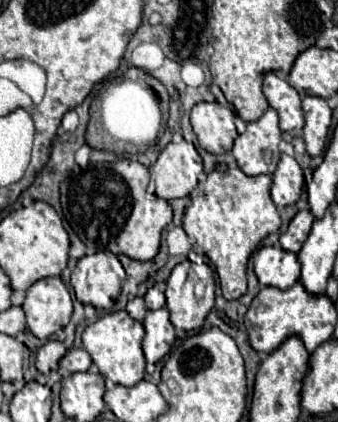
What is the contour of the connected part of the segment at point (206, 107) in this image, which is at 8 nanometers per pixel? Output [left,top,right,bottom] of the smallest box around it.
[191,101,237,155]

